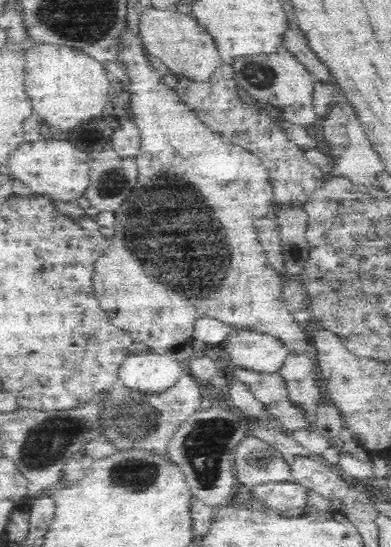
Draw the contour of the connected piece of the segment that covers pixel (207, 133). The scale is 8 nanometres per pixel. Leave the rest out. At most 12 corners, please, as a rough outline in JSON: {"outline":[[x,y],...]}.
{"outline":[[126,27],[140,135],[95,295],[167,354],[211,315],[314,356],[254,226],[271,174]]}

